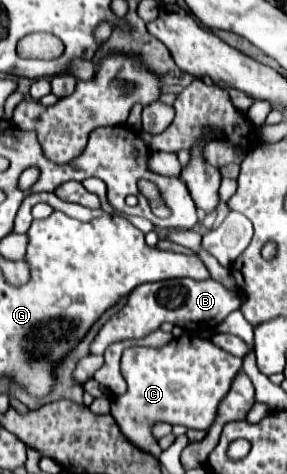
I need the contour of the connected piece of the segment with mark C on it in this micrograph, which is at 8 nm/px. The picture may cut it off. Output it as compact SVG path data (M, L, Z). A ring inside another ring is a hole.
M181 335L161 349L127 347L121 357L121 373L129 389L111 401L111 415L121 433L135 443L137 449L159 457L161 447L151 435L151 427L157 421L165 421L169 425L207 431L215 419L219 401L227 395L241 365L235 355L197 335Z

